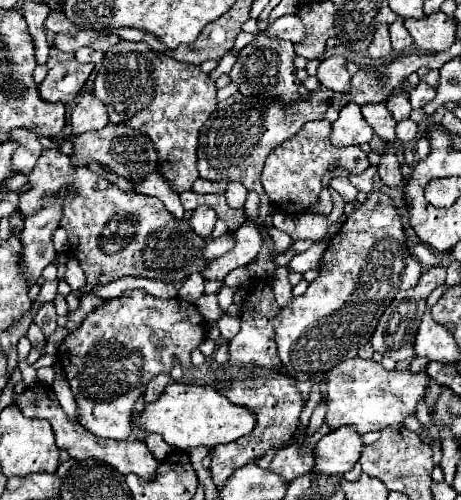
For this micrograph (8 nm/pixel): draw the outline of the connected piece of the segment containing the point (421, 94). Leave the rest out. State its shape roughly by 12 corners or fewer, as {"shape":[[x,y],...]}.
{"shape":[[420,82],[410,90],[412,108],[422,108],[436,90]]}

